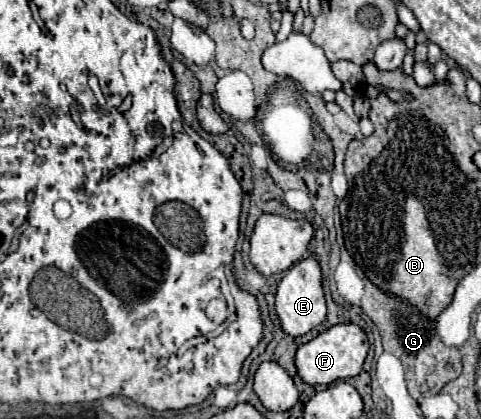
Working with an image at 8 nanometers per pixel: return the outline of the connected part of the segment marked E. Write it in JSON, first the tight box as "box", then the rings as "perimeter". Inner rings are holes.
{"box":[275,257,327,337],"perimeter":[[[315,257],[301,259],[281,279],[281,283],[277,287],[277,295],[275,295],[275,307],[277,307],[281,327],[283,327],[283,331],[287,335],[291,335],[291,337],[305,335],[305,333],[309,333],[311,329],[315,329],[317,325],[321,325],[325,321],[327,305],[325,305],[321,279],[323,279],[321,265],[319,265],[319,261]]]}

